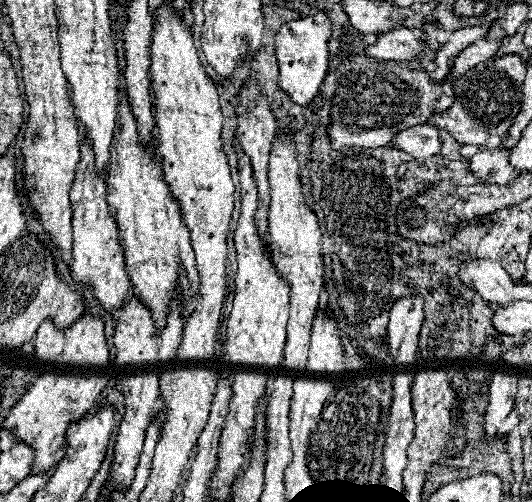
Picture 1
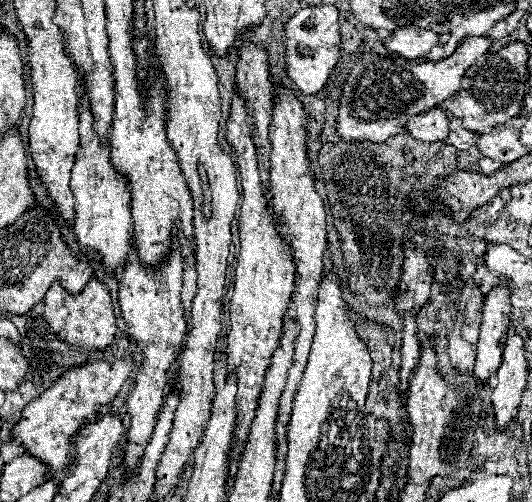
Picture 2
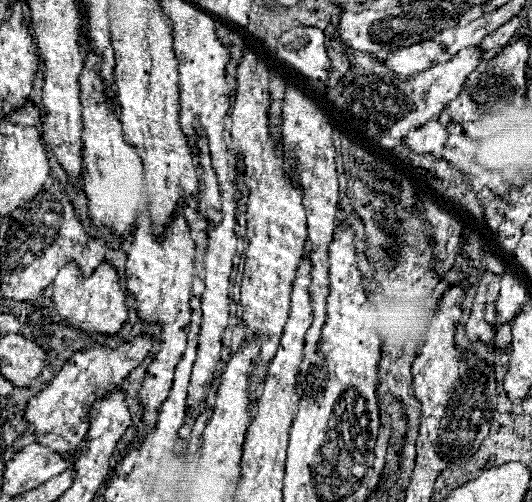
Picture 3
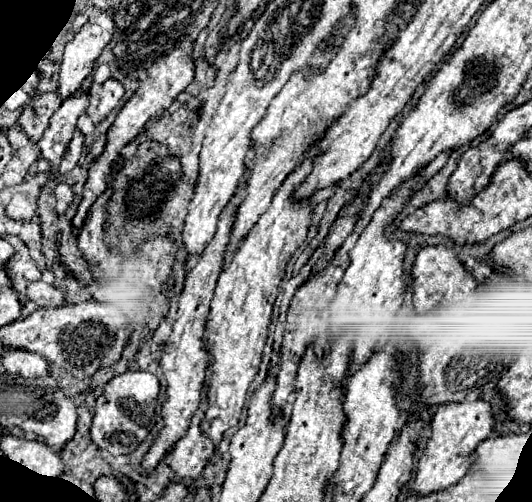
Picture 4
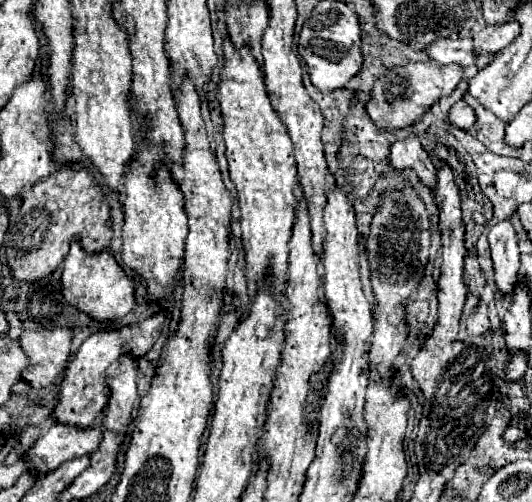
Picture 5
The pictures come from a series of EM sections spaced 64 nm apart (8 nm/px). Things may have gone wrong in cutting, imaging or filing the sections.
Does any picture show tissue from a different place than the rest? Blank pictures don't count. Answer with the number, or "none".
none

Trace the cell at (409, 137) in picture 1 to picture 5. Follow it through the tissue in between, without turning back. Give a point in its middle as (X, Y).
(461, 116)

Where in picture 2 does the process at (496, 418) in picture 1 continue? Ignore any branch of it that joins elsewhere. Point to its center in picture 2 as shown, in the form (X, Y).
(512, 375)

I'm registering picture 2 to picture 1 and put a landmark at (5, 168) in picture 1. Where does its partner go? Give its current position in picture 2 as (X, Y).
(6, 157)

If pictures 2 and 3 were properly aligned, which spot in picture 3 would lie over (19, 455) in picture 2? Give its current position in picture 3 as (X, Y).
(22, 452)

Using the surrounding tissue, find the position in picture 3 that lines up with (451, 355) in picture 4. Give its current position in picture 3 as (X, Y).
(62, 226)

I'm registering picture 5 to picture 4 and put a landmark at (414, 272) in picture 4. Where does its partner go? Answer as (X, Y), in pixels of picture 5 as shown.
(123, 294)

